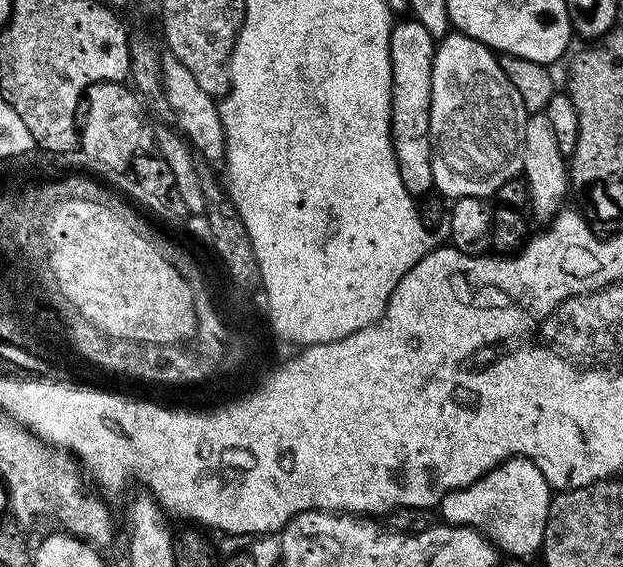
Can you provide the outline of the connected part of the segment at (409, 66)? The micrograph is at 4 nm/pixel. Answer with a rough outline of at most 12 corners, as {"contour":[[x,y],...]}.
{"contour":[[391,28],[391,144],[405,189],[434,188],[430,101],[437,41]]}

